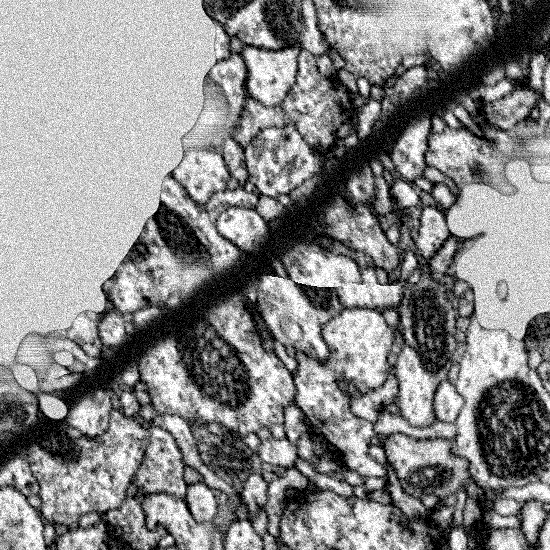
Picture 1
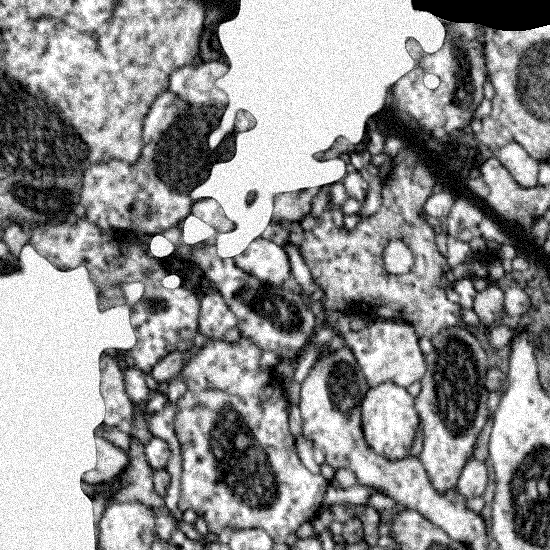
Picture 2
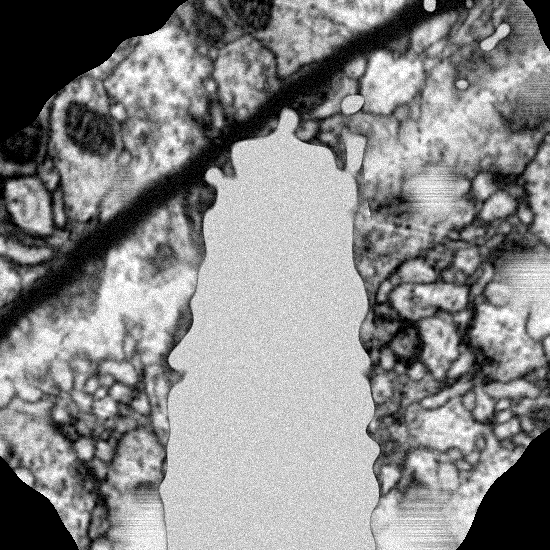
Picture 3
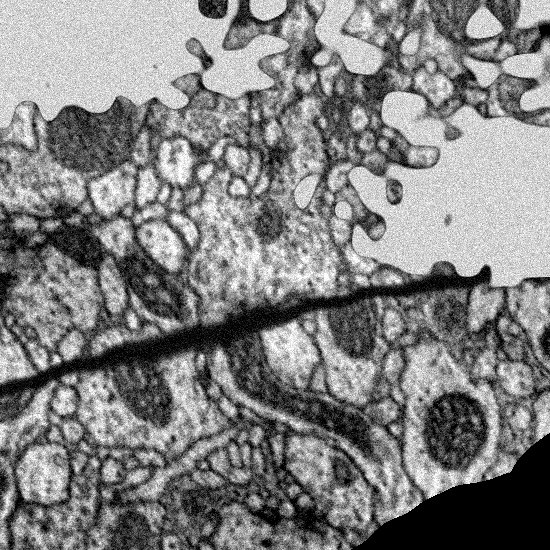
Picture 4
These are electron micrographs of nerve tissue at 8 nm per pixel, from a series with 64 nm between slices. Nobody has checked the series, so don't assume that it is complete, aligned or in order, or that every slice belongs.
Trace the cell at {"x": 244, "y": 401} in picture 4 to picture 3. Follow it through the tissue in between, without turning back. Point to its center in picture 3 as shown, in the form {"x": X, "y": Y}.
{"x": 184, "y": 318}

